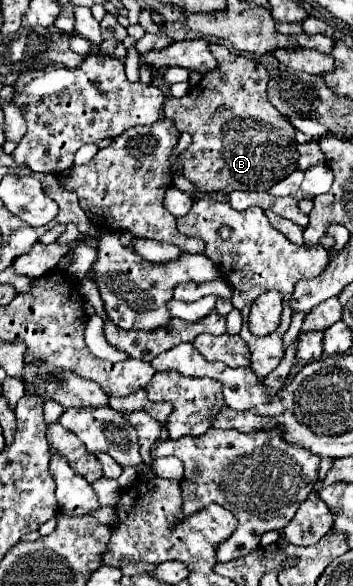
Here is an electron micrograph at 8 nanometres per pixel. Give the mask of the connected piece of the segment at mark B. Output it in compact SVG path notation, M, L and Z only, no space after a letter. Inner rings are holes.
M210 42L208 48L216 56L218 68L206 74L200 80L200 84L192 86L186 96L168 98L164 102L164 114L176 122L176 128L180 132L188 132L192 136L192 144L180 156L182 174L188 176L188 180L192 180L204 192L212 192L216 188L220 188L222 192L232 190L266 192L274 182L282 180L284 176L296 170L294 126L276 108L272 108L272 104L268 104L266 98L268 72L260 62L248 56L232 54L226 50L224 44Z

